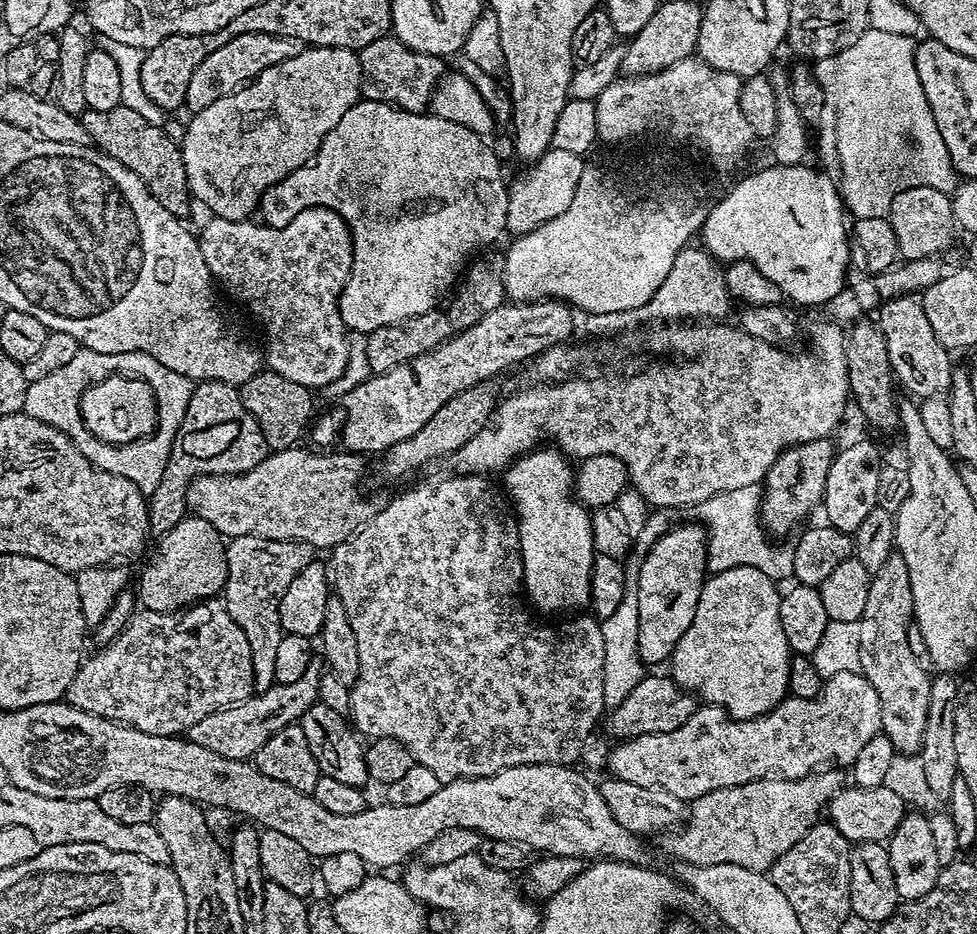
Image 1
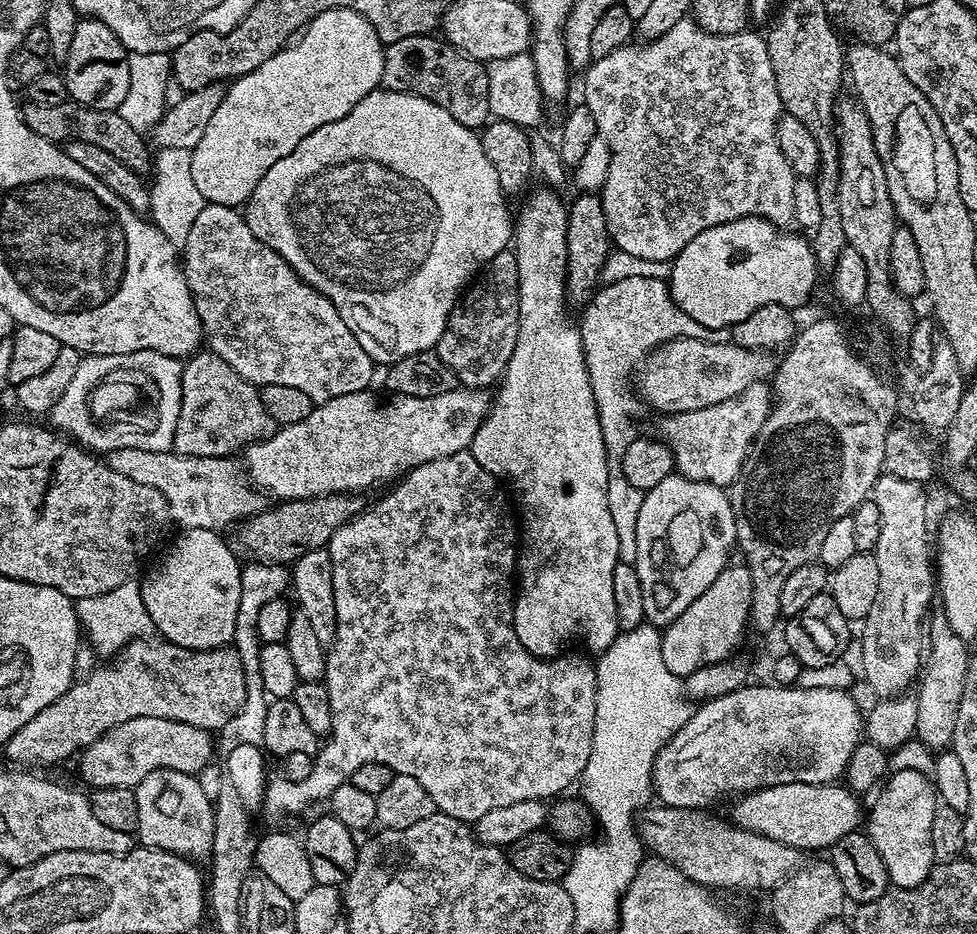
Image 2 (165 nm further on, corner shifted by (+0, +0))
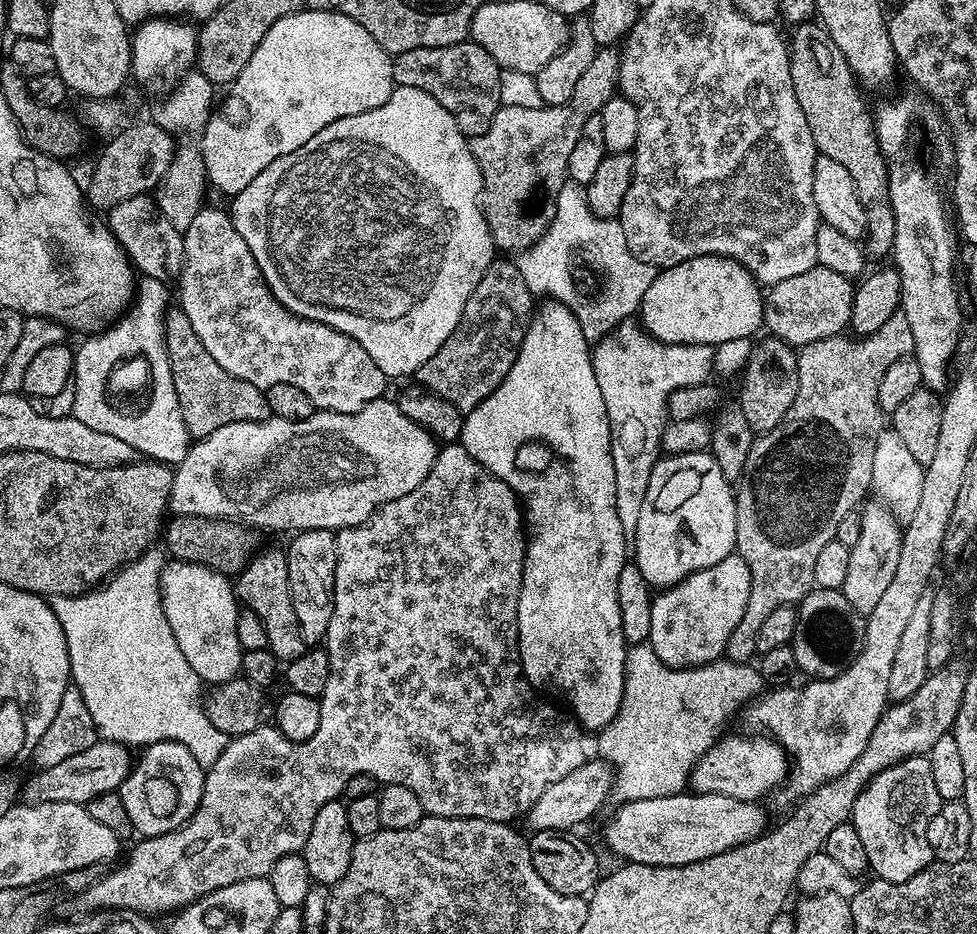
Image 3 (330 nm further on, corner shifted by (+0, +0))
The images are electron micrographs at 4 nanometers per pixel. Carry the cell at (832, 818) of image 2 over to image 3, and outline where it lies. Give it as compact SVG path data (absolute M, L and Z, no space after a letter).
M681 794L679 796L659 796L649 800L630 800L619 805L616 817L608 824L604 838L609 846L621 857L621 861L630 864L649 864L650 866L686 866L702 858L714 858L727 848L737 848L764 835L764 812L756 802L730 798L722 794Z

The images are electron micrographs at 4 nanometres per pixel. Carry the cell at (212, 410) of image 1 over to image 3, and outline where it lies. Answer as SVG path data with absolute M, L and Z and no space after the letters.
M176 306L169 307L164 313L164 345L170 362L170 374L174 378L174 390L178 394L178 406L182 410L182 422L186 422L189 437L203 438L214 434L214 430L222 430L222 426L230 426L230 422L258 422L269 419L268 403L264 397L265 389L254 386L250 382L242 382L242 378L234 378L214 357L202 346L202 338L194 334L194 326L190 326L190 318Z

